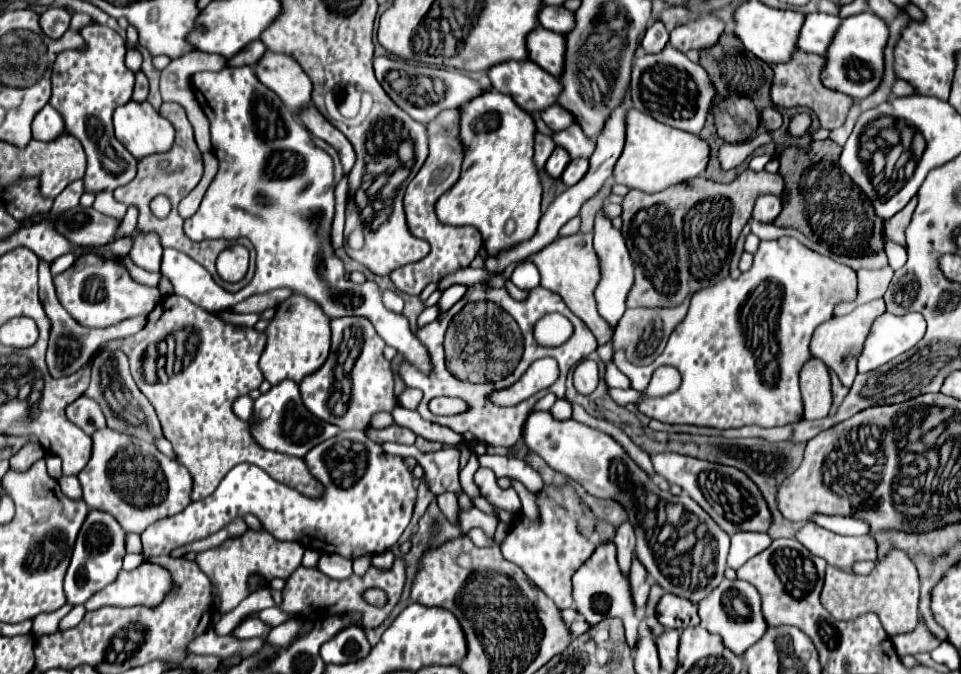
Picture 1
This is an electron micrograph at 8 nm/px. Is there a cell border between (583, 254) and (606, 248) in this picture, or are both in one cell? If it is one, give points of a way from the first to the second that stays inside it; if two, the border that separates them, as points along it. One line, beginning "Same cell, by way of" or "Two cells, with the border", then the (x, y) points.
Two cells, with the border (593, 232), (593, 246), (600, 258), (602, 268), (602, 278), (594, 293), (598, 313), (615, 328)

